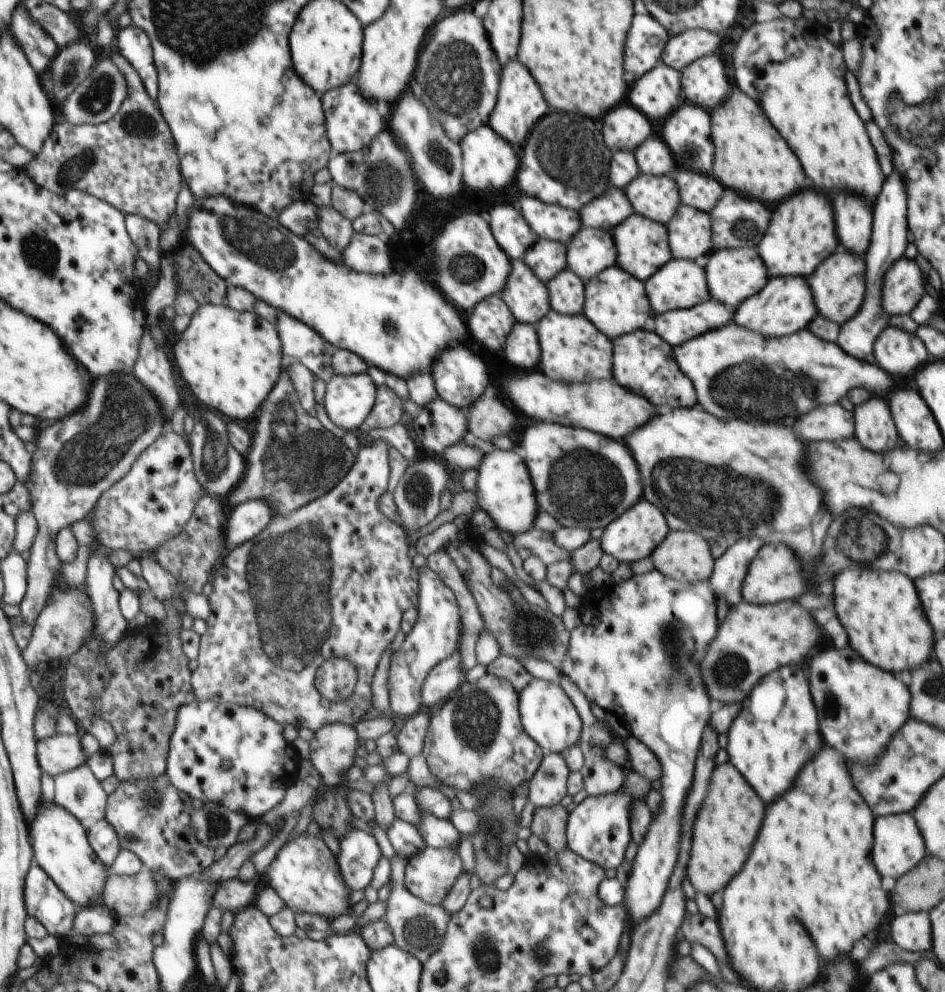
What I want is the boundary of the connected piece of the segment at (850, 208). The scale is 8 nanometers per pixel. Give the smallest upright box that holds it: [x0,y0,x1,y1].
[834,194,872,258]

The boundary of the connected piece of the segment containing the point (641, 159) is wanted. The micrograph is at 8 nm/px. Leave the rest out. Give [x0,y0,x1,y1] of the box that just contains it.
[633,138,676,176]

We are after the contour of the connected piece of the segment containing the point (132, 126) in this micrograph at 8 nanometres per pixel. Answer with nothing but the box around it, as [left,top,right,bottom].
[24,50,184,232]

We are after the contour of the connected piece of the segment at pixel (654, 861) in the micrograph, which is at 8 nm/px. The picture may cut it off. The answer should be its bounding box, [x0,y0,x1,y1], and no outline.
[560,569,718,928]

